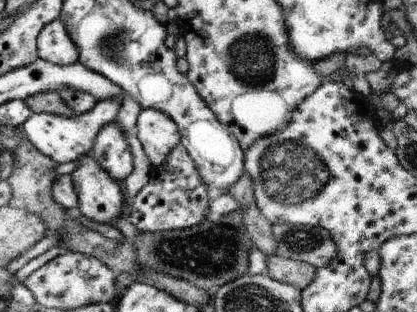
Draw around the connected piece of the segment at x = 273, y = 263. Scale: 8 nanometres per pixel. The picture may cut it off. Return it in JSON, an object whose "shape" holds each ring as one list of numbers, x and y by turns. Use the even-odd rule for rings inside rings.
{"shape":[[282,255,266,256,268,272,274,280,295,285,303,290,314,280,317,268,307,262,284,258]]}

